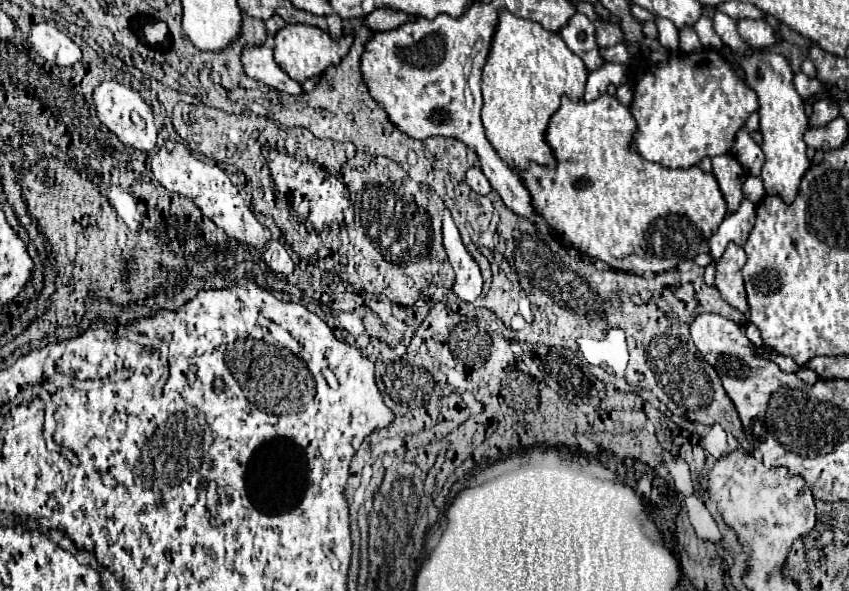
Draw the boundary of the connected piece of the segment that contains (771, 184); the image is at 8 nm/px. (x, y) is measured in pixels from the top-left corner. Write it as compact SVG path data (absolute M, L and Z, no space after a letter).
M731 50L733 58L739 62L739 66L745 70L747 82L751 88L755 88L759 96L759 116L761 116L761 132L763 132L763 154L767 158L761 180L765 184L767 194L779 194L787 204L795 200L799 180L803 178L805 170L811 166L805 150L807 144L803 142L803 132L809 124L805 110L803 110L803 98L797 94L793 86L793 70L785 56L765 50L753 50L751 54L739 54Z

